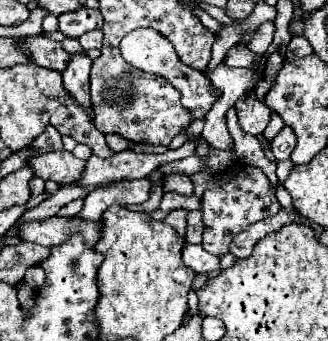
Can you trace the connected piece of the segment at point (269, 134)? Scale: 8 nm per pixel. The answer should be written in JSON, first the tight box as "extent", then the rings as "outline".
{"extent":[263,112,285,146],"outline":[[[273,112],[273,114],[271,114],[271,122],[269,122],[269,126],[265,128],[265,132],[263,132],[263,136],[265,136],[265,140],[267,140],[267,146],[271,146],[273,138],[281,132],[281,128],[283,128],[283,126],[285,126],[285,124],[283,124],[281,116],[279,116],[277,112]]]}

